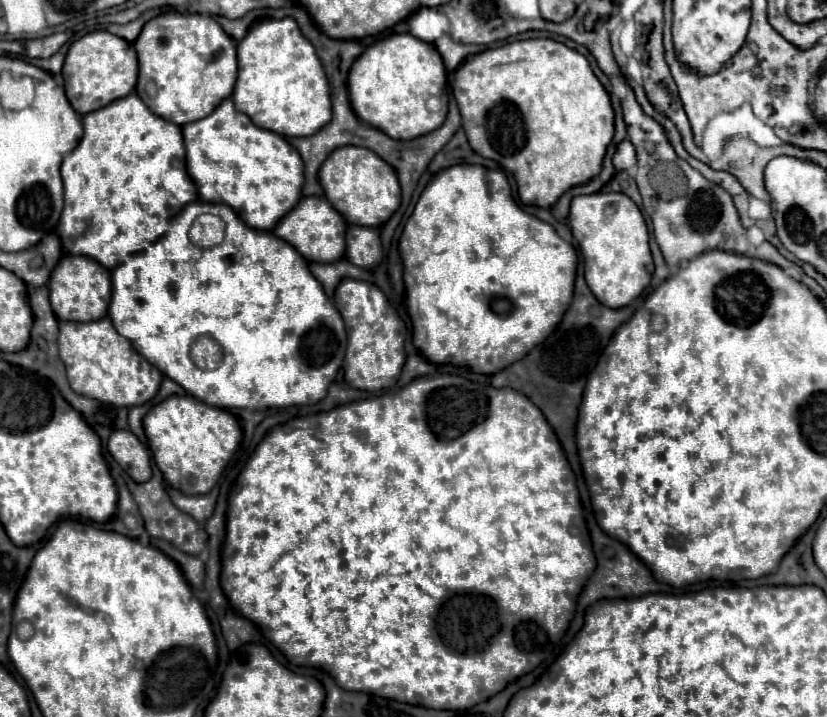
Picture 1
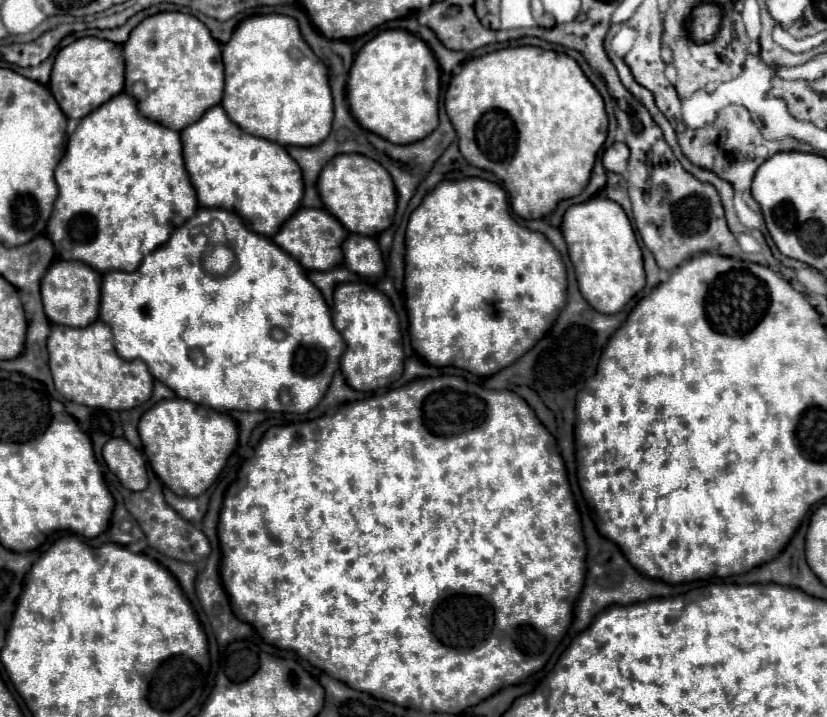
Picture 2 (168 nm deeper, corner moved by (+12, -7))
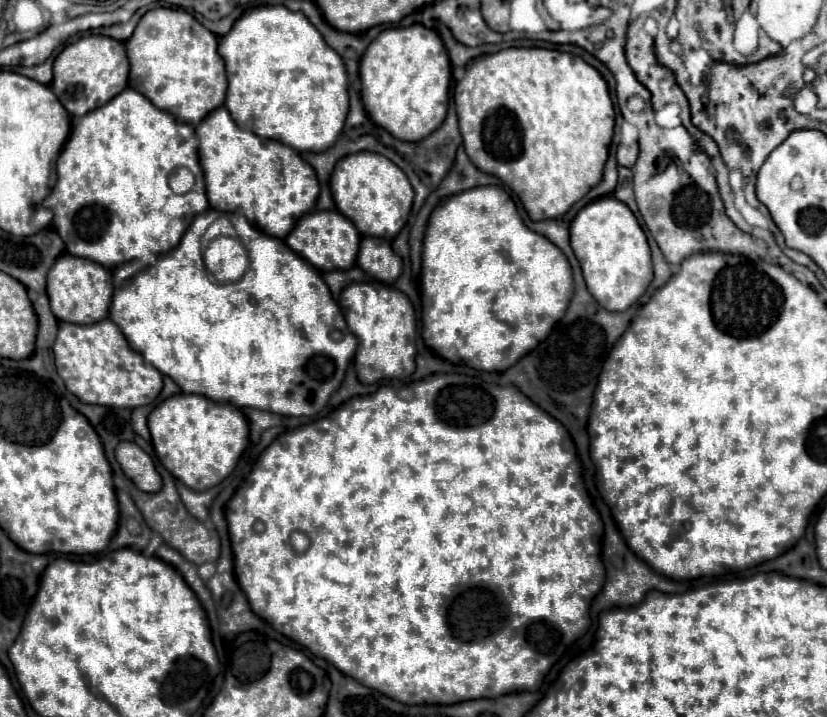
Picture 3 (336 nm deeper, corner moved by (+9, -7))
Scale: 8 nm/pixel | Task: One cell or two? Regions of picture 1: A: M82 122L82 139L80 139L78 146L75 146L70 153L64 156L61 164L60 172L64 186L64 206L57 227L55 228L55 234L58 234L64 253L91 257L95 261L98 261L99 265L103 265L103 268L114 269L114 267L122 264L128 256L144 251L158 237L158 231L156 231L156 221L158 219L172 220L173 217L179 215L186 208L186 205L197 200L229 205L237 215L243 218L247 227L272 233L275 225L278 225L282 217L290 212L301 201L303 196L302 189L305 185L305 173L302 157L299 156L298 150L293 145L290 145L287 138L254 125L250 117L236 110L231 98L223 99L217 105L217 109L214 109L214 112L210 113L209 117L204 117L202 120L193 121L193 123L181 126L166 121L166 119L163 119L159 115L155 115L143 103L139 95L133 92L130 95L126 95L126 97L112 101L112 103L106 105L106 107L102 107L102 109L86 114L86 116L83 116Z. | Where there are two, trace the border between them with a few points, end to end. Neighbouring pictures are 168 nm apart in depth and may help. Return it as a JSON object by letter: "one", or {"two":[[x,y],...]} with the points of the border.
{"A":{"two":[[182,126],[181,133],[185,148],[186,170],[196,186],[199,199]]}}

